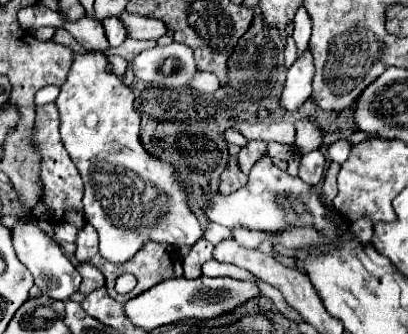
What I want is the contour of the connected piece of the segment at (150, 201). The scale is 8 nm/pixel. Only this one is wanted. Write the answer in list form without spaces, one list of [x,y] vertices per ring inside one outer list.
[[[101,53],[75,55],[69,77],[61,87],[59,99],[55,101],[61,115],[63,145],[85,183],[83,213],[85,221],[91,223],[99,233],[99,251],[111,263],[125,263],[149,239],[175,247],[195,245],[203,237],[203,231],[195,213],[187,205],[181,177],[167,161],[159,161],[143,149],[139,141],[139,113],[133,107],[133,91],[123,85],[121,77],[107,73],[105,65],[107,59]]]

